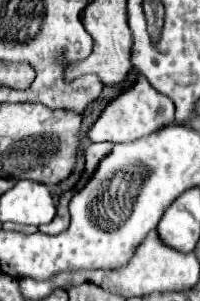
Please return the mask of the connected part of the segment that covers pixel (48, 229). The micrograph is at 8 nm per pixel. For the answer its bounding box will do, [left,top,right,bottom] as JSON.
[39,179,85,235]

